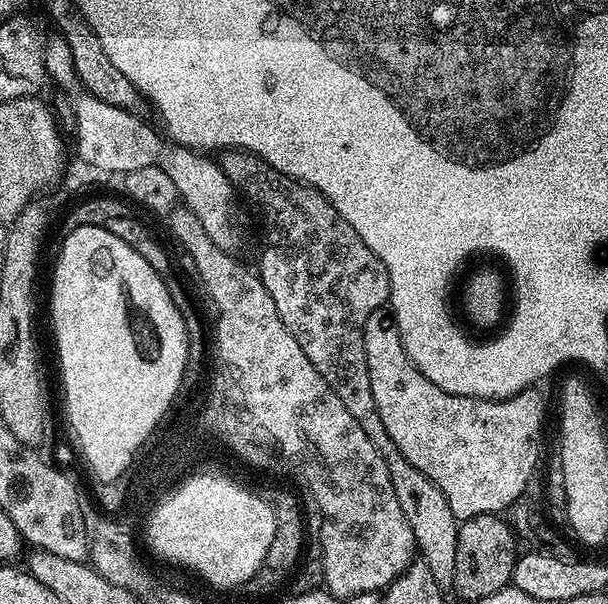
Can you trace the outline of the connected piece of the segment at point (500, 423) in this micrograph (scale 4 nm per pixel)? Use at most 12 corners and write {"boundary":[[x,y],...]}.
{"boundary":[[393,312],[364,355],[384,431],[465,519],[509,510],[546,401],[446,393]]}

